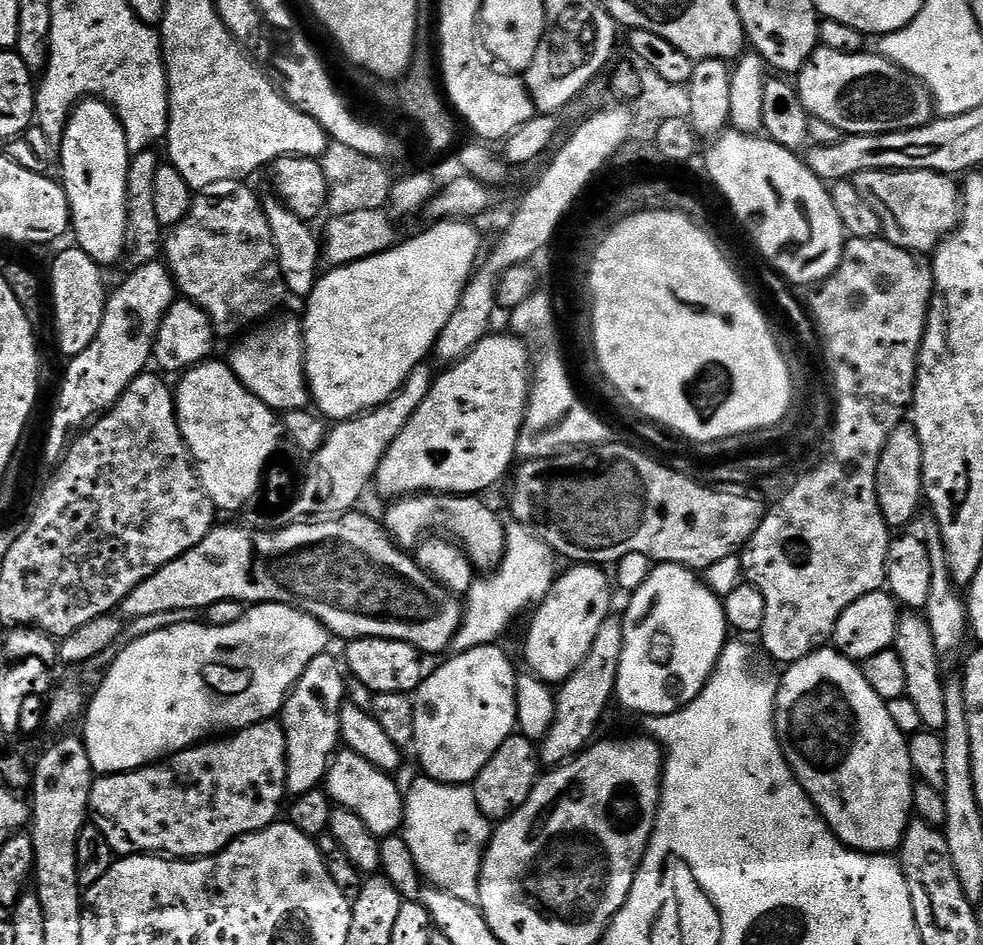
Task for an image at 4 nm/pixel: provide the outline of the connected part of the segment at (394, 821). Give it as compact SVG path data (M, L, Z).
M347 750L337 751L326 777L326 791L339 807L350 810L366 822L370 834L378 837L395 836L404 827L404 798L402 788L387 772L378 770L366 758Z

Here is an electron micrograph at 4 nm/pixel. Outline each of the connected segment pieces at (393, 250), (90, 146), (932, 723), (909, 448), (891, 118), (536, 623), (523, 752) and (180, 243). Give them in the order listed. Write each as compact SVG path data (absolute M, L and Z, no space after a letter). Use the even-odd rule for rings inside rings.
M449 218L433 223L433 228L428 228L425 232L417 234L413 240L397 243L388 249L387 252L380 252L376 256L371 256L365 260L359 260L353 264L342 264L333 267L332 272L325 271L319 277L314 286L311 296L307 297L308 309L302 312L302 323L304 325L304 369L308 375L308 390L315 407L321 416L332 422L341 420L351 420L354 416L359 416L361 412L369 412L382 402L386 402L399 388L406 382L406 378L419 364L425 363L424 356L433 351L436 340L443 332L443 328L450 322L451 316L459 306L459 300L467 288L468 281L478 267L480 254L480 232L475 228L475 223L464 218Z
M85 98L72 109L68 124L64 127L64 137L58 145L58 164L64 167L62 187L68 199L68 215L70 228L76 232L75 243L94 262L101 266L116 264L120 255L125 255L130 244L128 235L128 203L126 202L126 182L128 181L128 166L130 153L128 139L122 122L116 117L112 105L99 98Z
M908 610L901 615L896 631L894 650L902 658L902 667L906 669L906 690L904 695L914 702L918 715L922 717L924 728L943 730L946 726L946 677L940 673L942 654L934 644L934 630L930 628L927 615L916 610Z
M902 422L894 430L894 434L890 434L886 438L882 458L878 458L876 489L878 490L878 504L882 510L882 516L886 518L889 529L907 529L904 527L919 514L920 503L923 505L926 500L924 471L922 470L922 442L915 424Z
M823 46L817 48L815 54L808 60L808 65L798 74L798 91L804 109L815 119L830 122L830 126L850 136L901 132L931 124L936 112L936 101L932 98L931 90L916 76L911 76L886 57L869 52L868 50L839 52Z
M576 564L569 568L572 568L569 572L561 571L557 575L548 596L535 609L536 617L528 628L528 641L524 644L524 656L532 667L529 669L552 686L563 684L582 666L582 658L590 654L602 622L606 622L613 611L614 584L603 567Z
M523 734L508 736L470 785L478 802L478 810L482 810L490 822L509 820L523 806L526 798L530 798L541 775L542 765L537 745Z
M240 188L229 196L212 195L216 194L200 194L193 199L192 208L184 216L184 221L167 233L162 244L162 256L171 269L179 295L206 310L217 337L236 338L271 317L286 297L286 289L261 197L256 197L248 188Z

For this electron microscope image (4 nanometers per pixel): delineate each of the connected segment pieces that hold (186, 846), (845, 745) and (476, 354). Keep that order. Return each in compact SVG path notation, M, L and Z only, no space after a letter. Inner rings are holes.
M275 719L264 720L260 724L252 724L249 728L242 728L238 732L225 735L223 738L212 738L207 742L201 742L191 748L184 748L181 752L174 752L171 756L155 763L147 768L135 768L133 772L117 772L104 774L92 781L92 793L90 794L91 823L102 830L106 842L110 842L113 853L117 857L139 856L141 854L163 854L168 858L199 858L202 856L216 856L222 849L233 844L242 836L248 836L252 832L261 832L269 824L277 823L282 805L286 800L286 774L288 773L288 755L286 754L286 734L283 723Z
M832 646L811 652L797 664L787 665L783 672L784 677L779 677L776 690L774 719L784 757L796 781L832 827L832 833L848 847L869 854L895 853L914 816L914 773L907 739L898 726L894 726L886 701L870 690L870 682L866 682L863 671Z
M489 334L484 340L478 342L468 352L464 359L453 363L447 370L435 377L432 381L432 389L430 394L426 394L426 402L422 402L422 406L418 406L418 410L414 414L414 418L410 418L410 422L406 422L406 430L402 430L402 434L398 434L398 438L394 438L394 442L390 446L390 450L386 450L386 454L382 458L382 462L376 471L376 479L374 481L375 491L380 491L384 496L392 496L388 498L403 498L413 494L455 494L457 496L467 496L469 494L484 494L491 484L496 484L504 475L513 467L512 459L517 459L518 438L520 431L524 425L524 415L528 409L528 395L532 392L532 378L534 375L534 356L528 353L528 348L523 339L515 334L507 334L508 336L495 336Z

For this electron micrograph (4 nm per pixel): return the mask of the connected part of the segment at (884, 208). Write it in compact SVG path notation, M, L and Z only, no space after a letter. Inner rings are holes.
M863 172L854 177L862 198L882 218L883 235L907 252L932 254L960 222L962 192L957 181L943 172Z

